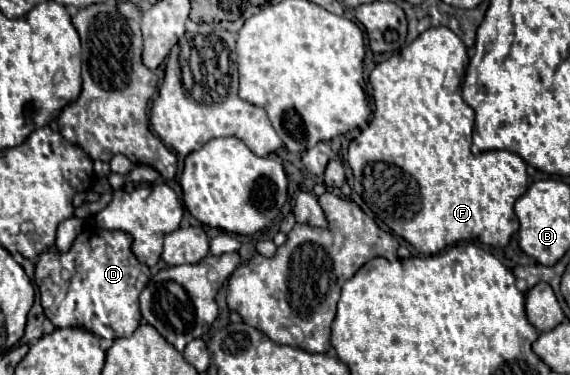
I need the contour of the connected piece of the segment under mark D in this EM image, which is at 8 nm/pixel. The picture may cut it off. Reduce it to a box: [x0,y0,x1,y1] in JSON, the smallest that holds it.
[35,227,149,339]

